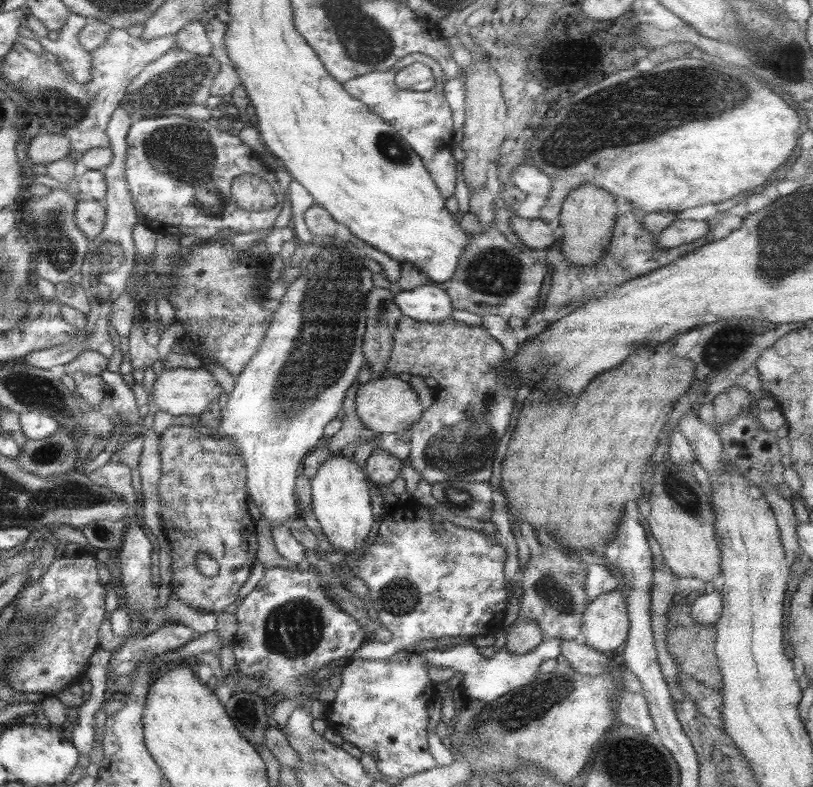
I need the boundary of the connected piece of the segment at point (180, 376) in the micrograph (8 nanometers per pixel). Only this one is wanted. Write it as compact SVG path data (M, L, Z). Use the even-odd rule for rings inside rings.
M176 365L174 369L164 369L155 378L154 403L158 411L170 415L200 416L212 405L224 391L216 381L216 378L203 366L197 369L188 369Z

